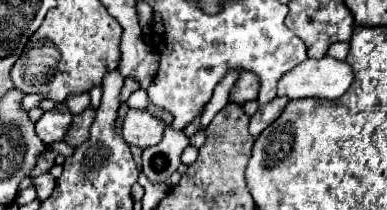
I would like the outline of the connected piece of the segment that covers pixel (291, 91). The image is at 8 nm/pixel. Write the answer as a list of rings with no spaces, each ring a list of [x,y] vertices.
[[[324,56],[320,60],[306,58],[302,64],[298,64],[296,68],[292,68],[282,76],[282,80],[278,82],[278,96],[286,96],[290,100],[294,98],[332,98],[334,100],[346,92],[352,80],[354,80],[354,72],[346,62],[334,60],[330,56]]]

